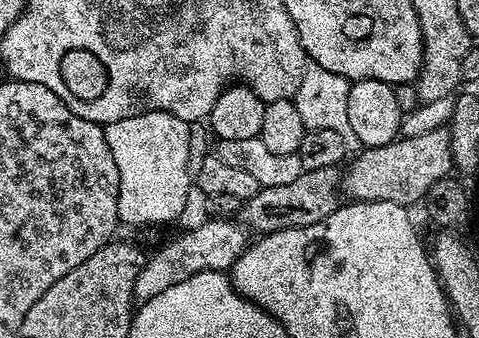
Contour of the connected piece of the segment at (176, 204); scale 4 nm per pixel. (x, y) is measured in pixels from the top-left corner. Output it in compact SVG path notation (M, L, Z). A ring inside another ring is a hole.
M157 109L151 113L132 115L128 119L111 121L105 126L108 148L120 171L118 220L123 226L144 225L160 221L174 221L186 209L186 200L192 193L192 161L190 165L190 129L184 119Z

